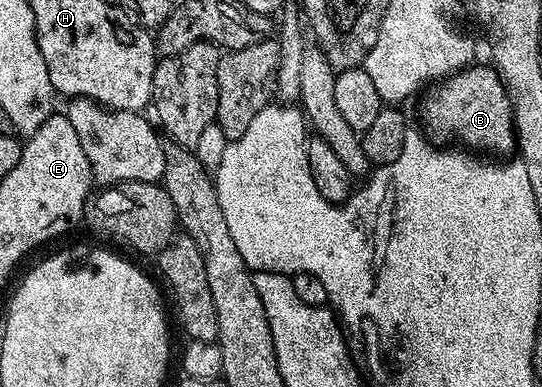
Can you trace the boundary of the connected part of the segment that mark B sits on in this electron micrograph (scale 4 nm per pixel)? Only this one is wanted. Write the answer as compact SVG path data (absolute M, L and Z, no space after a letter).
M473 63L433 82L421 94L421 128L438 143L459 141L459 146L478 155L510 155L516 149L514 110L498 70L486 65Z

